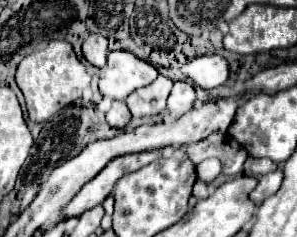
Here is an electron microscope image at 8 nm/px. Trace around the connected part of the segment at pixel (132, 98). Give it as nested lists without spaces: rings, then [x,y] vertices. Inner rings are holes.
[[[159,75],[151,85],[133,91],[127,97],[127,107],[133,117],[151,117],[165,109],[167,97],[171,93],[173,79]]]

